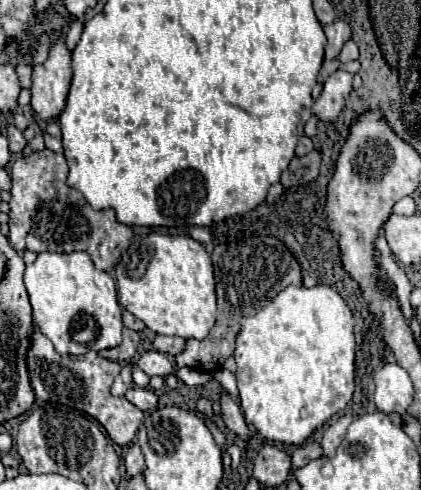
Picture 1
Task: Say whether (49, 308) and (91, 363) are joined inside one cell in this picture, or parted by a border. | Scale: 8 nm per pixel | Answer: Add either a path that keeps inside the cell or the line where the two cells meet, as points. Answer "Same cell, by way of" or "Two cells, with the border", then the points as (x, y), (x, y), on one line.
Two cells, with the border (35, 327), (38, 327), (39, 331), (48, 340), (51, 340), (54, 348), (60, 354), (84, 355), (89, 351), (96, 351), (98, 353)

